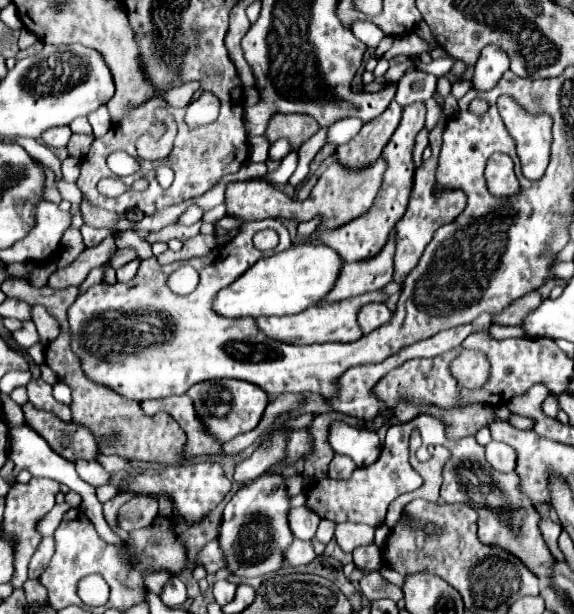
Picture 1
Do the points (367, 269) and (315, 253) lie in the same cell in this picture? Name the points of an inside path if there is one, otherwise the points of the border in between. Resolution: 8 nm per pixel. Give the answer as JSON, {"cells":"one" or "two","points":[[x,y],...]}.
{"cells":"two","points":[[319,304],[334,289],[334,286],[336,285],[338,278],[340,277],[340,272],[343,263]]}

